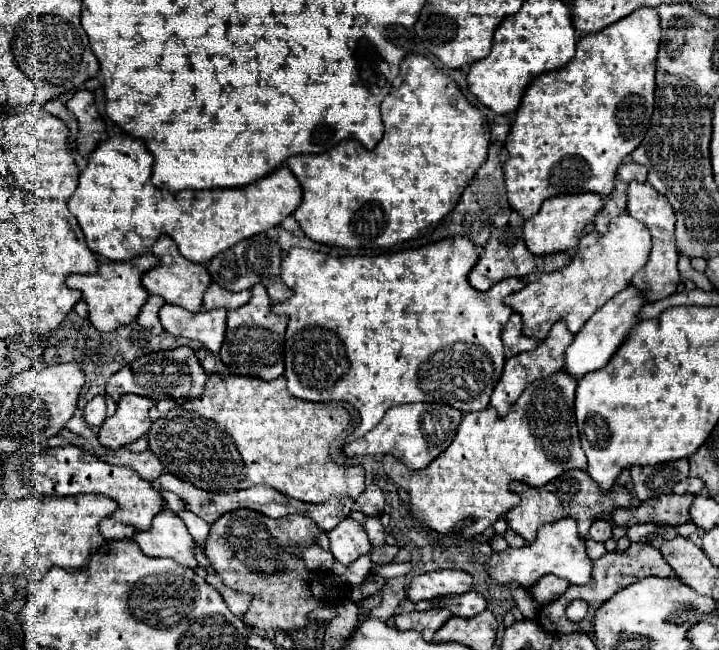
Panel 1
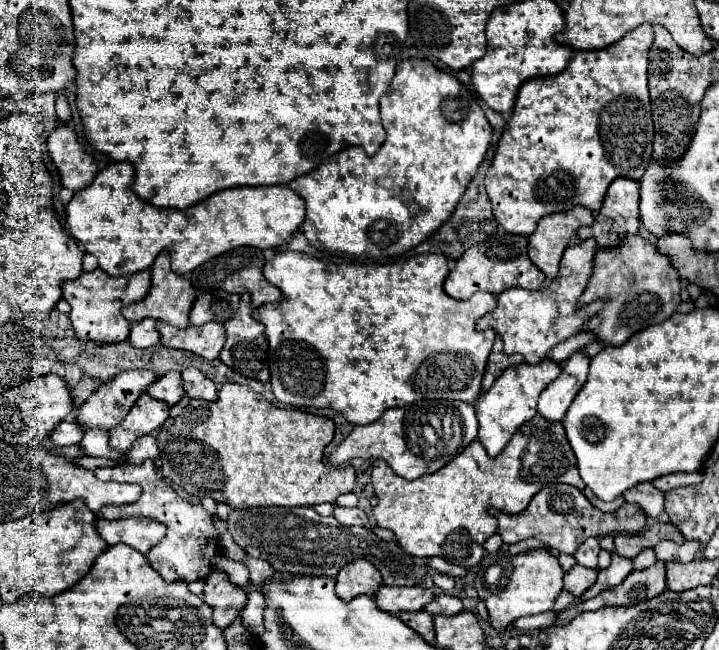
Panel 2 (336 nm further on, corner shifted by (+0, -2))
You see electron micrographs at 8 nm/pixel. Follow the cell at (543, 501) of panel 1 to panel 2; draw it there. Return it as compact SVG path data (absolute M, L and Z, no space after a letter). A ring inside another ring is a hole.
M569 484L541 488L521 514L511 516L511 514L503 514L495 508L489 508L488 512L497 518L497 522L499 522L497 532L505 544L515 544L515 542L521 542L527 538L537 538L561 554L573 554L591 536L601 538L607 534L609 536L611 534L639 534L639 532L643 532L645 522L647 522L647 516L643 514L643 510L637 504L625 502L619 508L619 512L605 514L605 512L597 510L585 498L583 492L579 492L577 488L573 488ZM617 514L619 514L619 520L617 520Z

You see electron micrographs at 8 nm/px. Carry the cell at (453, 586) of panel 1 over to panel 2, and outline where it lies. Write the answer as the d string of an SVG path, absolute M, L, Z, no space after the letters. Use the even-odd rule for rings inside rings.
M381 586L375 592L375 604L379 610L385 610L389 614L397 612L409 612L409 610L421 610L427 602L433 600L433 590L421 588L421 586Z

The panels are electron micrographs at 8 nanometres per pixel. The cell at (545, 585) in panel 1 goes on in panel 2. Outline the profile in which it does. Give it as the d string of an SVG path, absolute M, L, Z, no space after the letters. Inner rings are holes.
M577 564L565 574L565 590L575 596L581 596L587 588L595 584L595 580L597 580L597 570Z

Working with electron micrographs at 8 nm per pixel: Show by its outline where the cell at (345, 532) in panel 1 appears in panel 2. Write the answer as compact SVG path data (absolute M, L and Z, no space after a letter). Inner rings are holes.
M355 560L337 574L337 594L339 598L345 598L345 602L361 594L373 596L381 584L379 570L365 560Z

